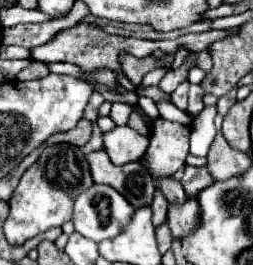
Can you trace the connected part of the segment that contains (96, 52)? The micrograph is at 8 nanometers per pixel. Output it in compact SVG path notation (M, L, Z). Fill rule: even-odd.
M78 23L76 27L70 27L70 29L64 29L60 33L56 33L46 45L40 45L40 47L32 49L32 59L42 61L42 63L54 63L54 61L74 63L86 73L94 73L98 69L110 69L110 71L114 71L118 75L118 83L120 83L120 87L124 91L136 91L136 87L122 73L122 67L120 67L120 55L122 53L128 53L128 55L134 55L134 57L148 57L156 49L160 49L164 53L176 53L178 47L184 47L186 51L196 53L196 51L206 51L210 43L214 43L218 39L224 39L226 35L230 35L234 31L236 29L230 29L230 31L204 31L204 33L196 33L196 35L182 35L182 37L176 37L172 41L144 41L144 39L134 39L134 37L108 35L100 27Z

